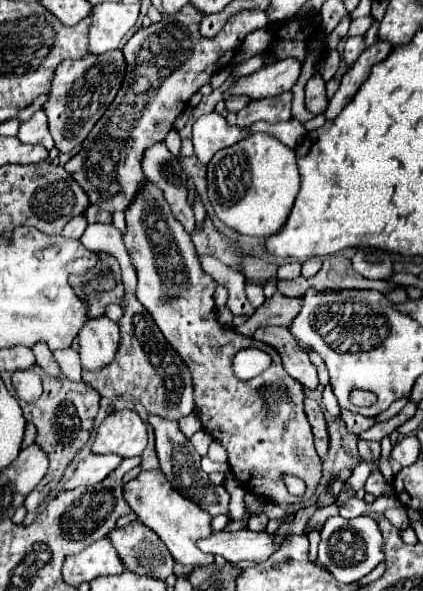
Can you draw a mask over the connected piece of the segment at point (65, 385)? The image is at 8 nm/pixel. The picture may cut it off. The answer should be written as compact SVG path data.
M37 370L41 380L43 380L43 394L37 402L23 402L19 400L21 408L23 408L23 414L29 422L33 422L39 430L39 436L35 442L39 442L49 458L49 472L47 472L47 484L45 484L45 478L41 480L41 484L27 496L27 512L35 512L39 510L39 504L45 502L45 498L55 490L55 486L59 484L63 472L67 470L69 462L79 454L79 450L87 444L91 432L93 432L93 420L97 416L97 410L99 410L99 394L87 386L85 382L71 382L67 380L65 376L63 378L51 378L47 376L45 372Z

